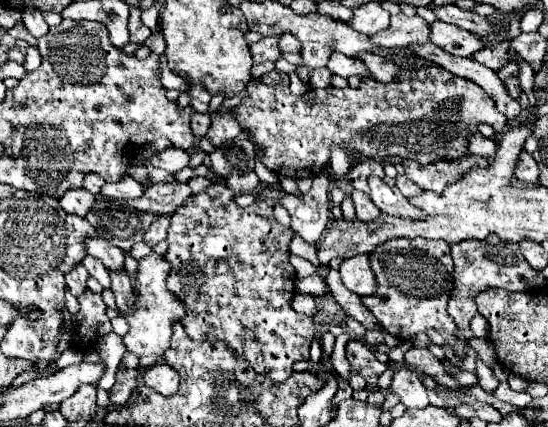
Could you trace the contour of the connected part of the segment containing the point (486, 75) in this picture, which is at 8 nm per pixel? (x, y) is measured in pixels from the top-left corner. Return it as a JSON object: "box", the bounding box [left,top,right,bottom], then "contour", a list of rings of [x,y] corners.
{"box":[408,43,522,121],"contour":[[[434,43],[410,45],[408,49],[410,49],[410,51],[416,51],[416,55],[420,55],[422,59],[432,61],[432,63],[436,63],[436,65],[448,69],[450,73],[458,75],[458,77],[464,77],[464,79],[468,79],[468,81],[472,81],[472,83],[484,87],[484,91],[494,99],[498,111],[502,111],[502,113],[508,117],[508,121],[514,121],[514,119],[520,115],[520,111],[522,111],[522,109],[520,109],[520,103],[510,97],[506,85],[498,79],[498,75],[496,75],[492,69],[480,65],[480,63],[474,61],[474,59],[456,57],[456,55],[444,51],[442,47],[434,45]]]}

